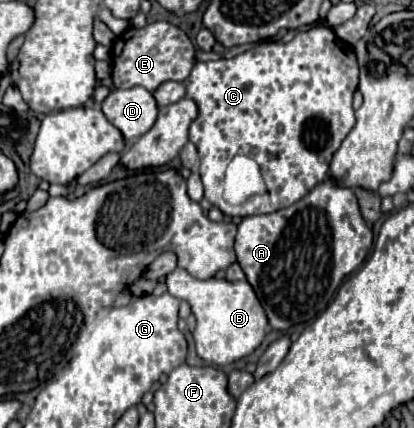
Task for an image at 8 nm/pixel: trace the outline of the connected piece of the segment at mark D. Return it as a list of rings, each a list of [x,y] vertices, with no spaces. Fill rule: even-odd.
[[[134,86],[128,90],[112,90],[102,102],[102,112],[126,140],[134,142],[152,128],[158,106],[146,88]]]

